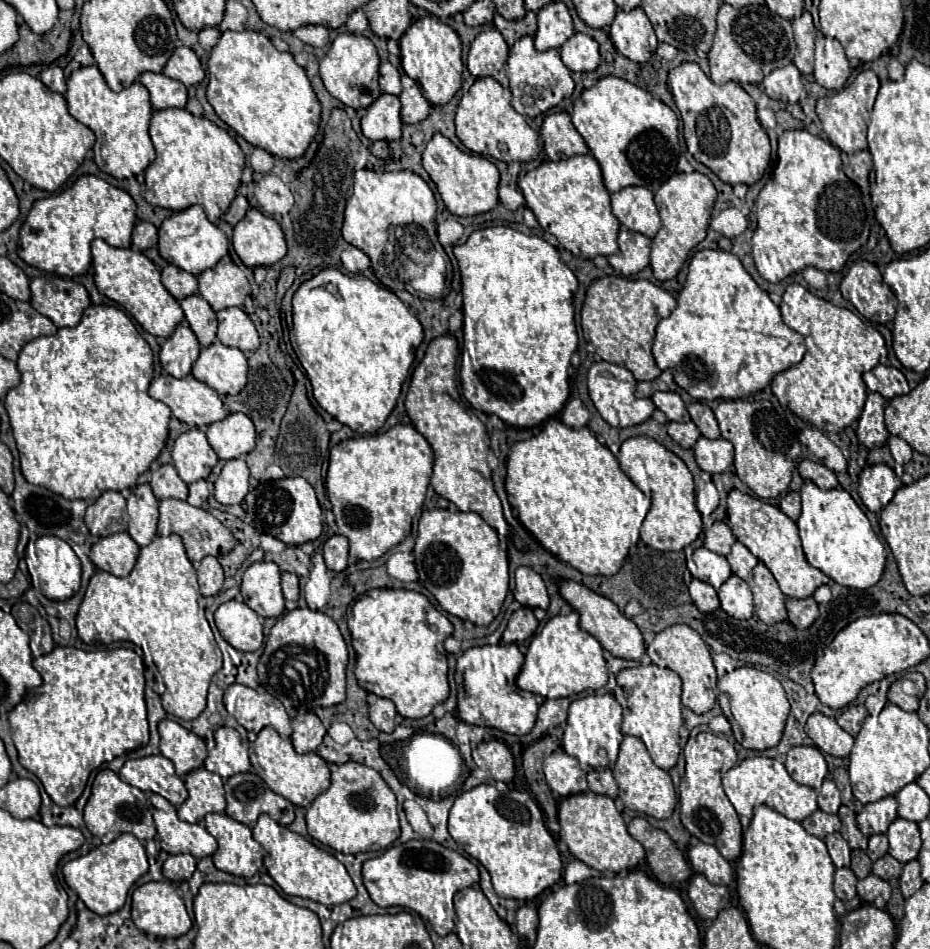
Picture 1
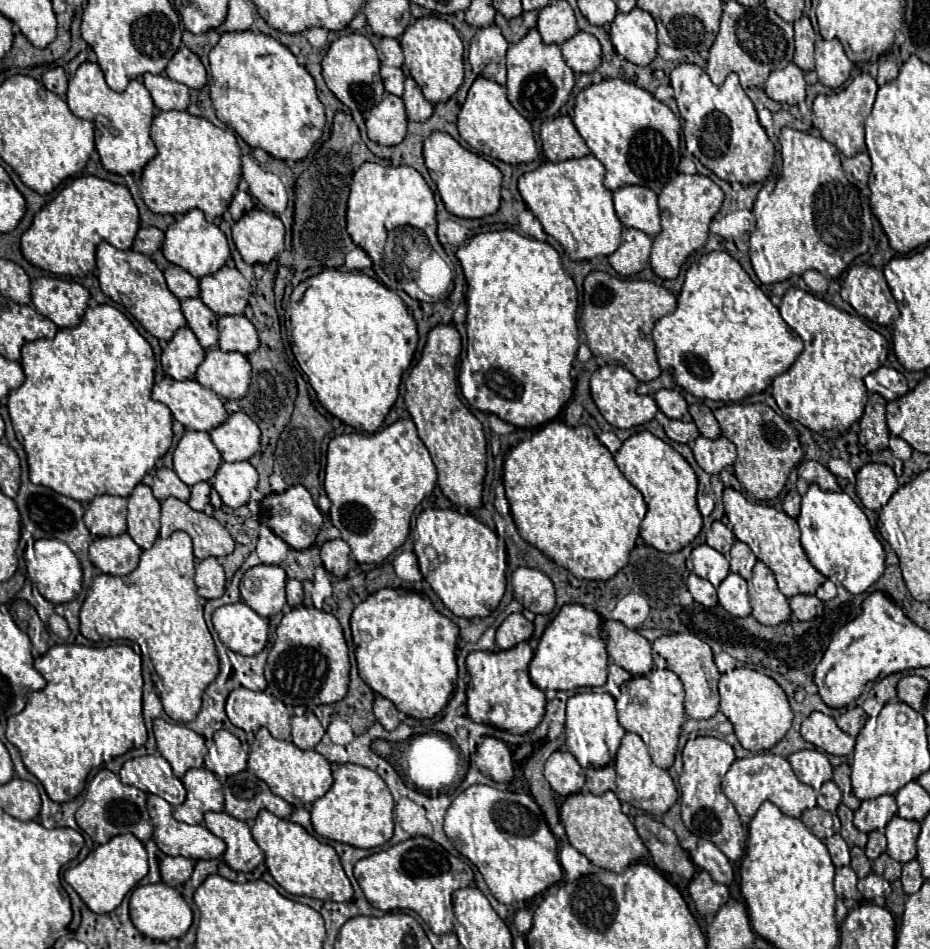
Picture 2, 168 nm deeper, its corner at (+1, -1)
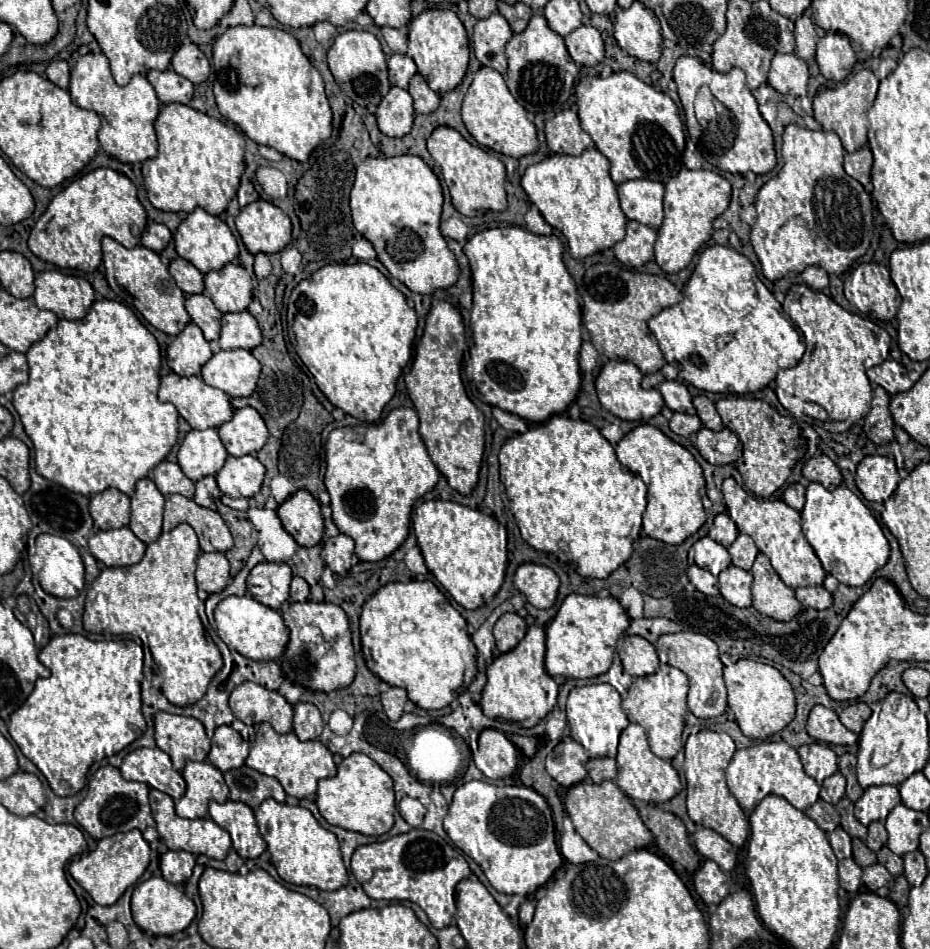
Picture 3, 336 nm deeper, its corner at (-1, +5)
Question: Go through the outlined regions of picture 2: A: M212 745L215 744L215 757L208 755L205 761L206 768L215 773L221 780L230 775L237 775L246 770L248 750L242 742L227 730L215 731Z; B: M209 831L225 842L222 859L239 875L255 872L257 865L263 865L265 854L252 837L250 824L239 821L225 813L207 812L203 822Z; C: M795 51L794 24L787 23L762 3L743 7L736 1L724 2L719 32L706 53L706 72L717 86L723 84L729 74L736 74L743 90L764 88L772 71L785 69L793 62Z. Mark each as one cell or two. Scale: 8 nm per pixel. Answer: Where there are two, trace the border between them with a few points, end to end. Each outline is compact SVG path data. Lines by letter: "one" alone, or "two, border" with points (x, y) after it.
A: one
B: one
C: one

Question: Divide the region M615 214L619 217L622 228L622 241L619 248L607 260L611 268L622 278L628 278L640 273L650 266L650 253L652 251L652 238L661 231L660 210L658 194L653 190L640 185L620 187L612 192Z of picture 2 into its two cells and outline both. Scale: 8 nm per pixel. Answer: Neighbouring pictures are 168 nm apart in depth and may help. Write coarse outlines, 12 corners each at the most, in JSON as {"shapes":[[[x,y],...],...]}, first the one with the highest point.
{"shapes":[[[640,185],[612,192],[623,227],[655,238],[658,194]],[[622,228],[607,260],[628,278],[650,266],[652,238]]]}

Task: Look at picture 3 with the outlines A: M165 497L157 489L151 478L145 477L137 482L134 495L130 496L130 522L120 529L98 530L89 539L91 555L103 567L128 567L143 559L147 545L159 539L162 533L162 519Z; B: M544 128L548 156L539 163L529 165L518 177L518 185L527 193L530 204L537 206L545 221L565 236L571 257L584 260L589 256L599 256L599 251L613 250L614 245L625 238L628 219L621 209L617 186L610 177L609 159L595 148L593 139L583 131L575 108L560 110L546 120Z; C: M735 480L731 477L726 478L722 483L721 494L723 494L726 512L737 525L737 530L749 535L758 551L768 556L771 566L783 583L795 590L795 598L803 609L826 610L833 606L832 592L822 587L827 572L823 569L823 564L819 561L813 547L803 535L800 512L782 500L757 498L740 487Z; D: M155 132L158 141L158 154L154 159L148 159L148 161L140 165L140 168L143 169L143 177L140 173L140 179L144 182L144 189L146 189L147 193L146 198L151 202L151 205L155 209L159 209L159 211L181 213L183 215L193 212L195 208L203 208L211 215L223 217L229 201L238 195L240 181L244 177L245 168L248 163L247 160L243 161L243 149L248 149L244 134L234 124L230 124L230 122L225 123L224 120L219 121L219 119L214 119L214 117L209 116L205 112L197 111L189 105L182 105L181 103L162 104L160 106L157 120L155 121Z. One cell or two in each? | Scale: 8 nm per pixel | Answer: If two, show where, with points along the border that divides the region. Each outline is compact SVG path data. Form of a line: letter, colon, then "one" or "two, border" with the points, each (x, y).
A: two, border (128, 525), (136, 535), (146, 545)
B: two, border (594, 148), (587, 148), (576, 155), (549, 153)
C: two, border (821, 585), (805, 585), (793, 589)
D: one

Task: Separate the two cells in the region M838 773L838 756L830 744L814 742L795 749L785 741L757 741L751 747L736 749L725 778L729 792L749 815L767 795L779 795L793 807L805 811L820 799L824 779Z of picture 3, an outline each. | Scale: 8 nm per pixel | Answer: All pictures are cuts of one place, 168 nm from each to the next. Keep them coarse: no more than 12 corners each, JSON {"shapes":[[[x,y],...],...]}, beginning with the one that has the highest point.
{"shapes":[[[785,741],[736,749],[725,778],[749,815],[767,795],[805,811],[821,784]],[[830,744],[797,748],[805,773],[823,784],[838,773]]]}

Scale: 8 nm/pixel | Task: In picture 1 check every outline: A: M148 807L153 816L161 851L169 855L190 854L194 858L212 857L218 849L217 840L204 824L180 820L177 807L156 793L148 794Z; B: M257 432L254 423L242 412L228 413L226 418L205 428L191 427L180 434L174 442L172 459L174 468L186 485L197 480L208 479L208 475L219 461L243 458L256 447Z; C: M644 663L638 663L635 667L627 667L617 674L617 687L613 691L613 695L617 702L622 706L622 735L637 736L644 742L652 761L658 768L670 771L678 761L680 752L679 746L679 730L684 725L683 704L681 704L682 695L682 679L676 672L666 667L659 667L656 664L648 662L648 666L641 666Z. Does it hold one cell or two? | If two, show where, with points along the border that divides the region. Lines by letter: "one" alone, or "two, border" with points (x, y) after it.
A: one
B: two, border (205, 430), (207, 442), (220, 460)
C: one

